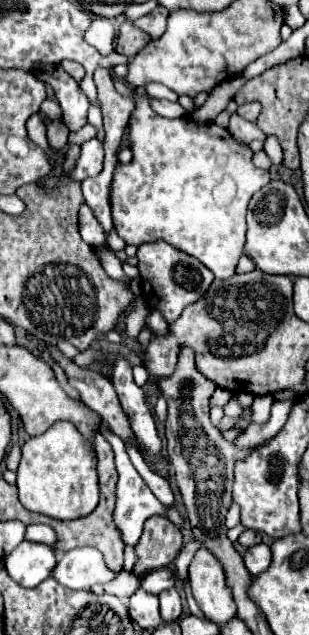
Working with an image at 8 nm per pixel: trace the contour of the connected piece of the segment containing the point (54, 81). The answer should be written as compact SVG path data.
M34 66L30 72L54 90L54 96L62 106L66 126L72 132L80 130L86 124L86 114L90 108L90 100L82 92L80 84L62 66Z

